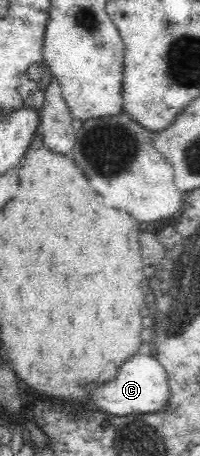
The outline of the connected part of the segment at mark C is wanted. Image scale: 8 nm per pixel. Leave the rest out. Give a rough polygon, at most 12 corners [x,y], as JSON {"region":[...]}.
{"region":[[136,353],[112,380],[92,388],[94,406],[113,416],[160,413],[168,377]]}

